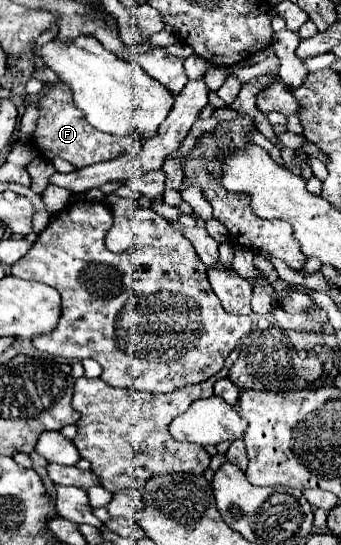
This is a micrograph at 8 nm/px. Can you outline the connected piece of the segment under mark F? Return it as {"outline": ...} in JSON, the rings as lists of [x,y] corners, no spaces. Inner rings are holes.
{"outline":[[[52,83],[52,87],[44,93],[44,97],[40,97],[38,111],[40,111],[40,117],[36,121],[36,131],[32,133],[32,145],[36,145],[36,149],[46,159],[60,157],[64,161],[70,161],[74,167],[82,169],[92,163],[102,163],[102,161],[110,161],[118,157],[120,153],[118,137],[102,133],[94,129],[92,125],[88,125],[82,113],[74,107],[72,93],[70,89],[66,89],[66,85]]]}

